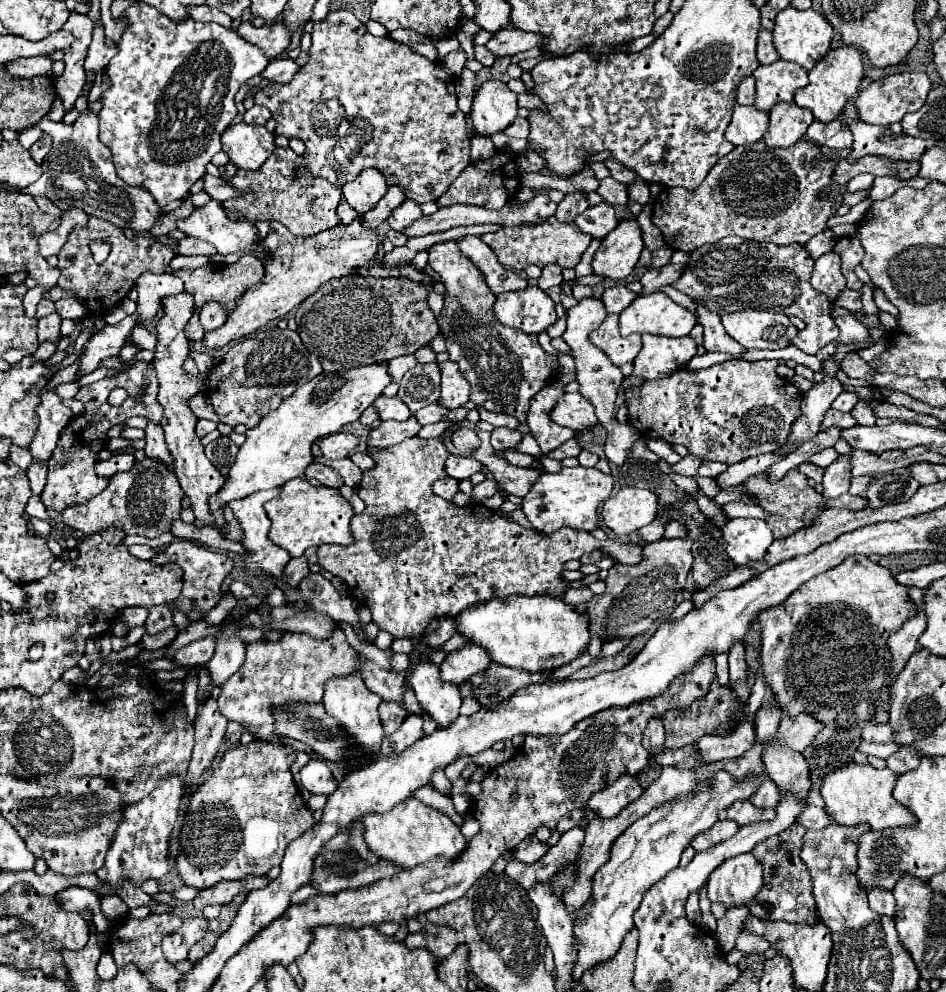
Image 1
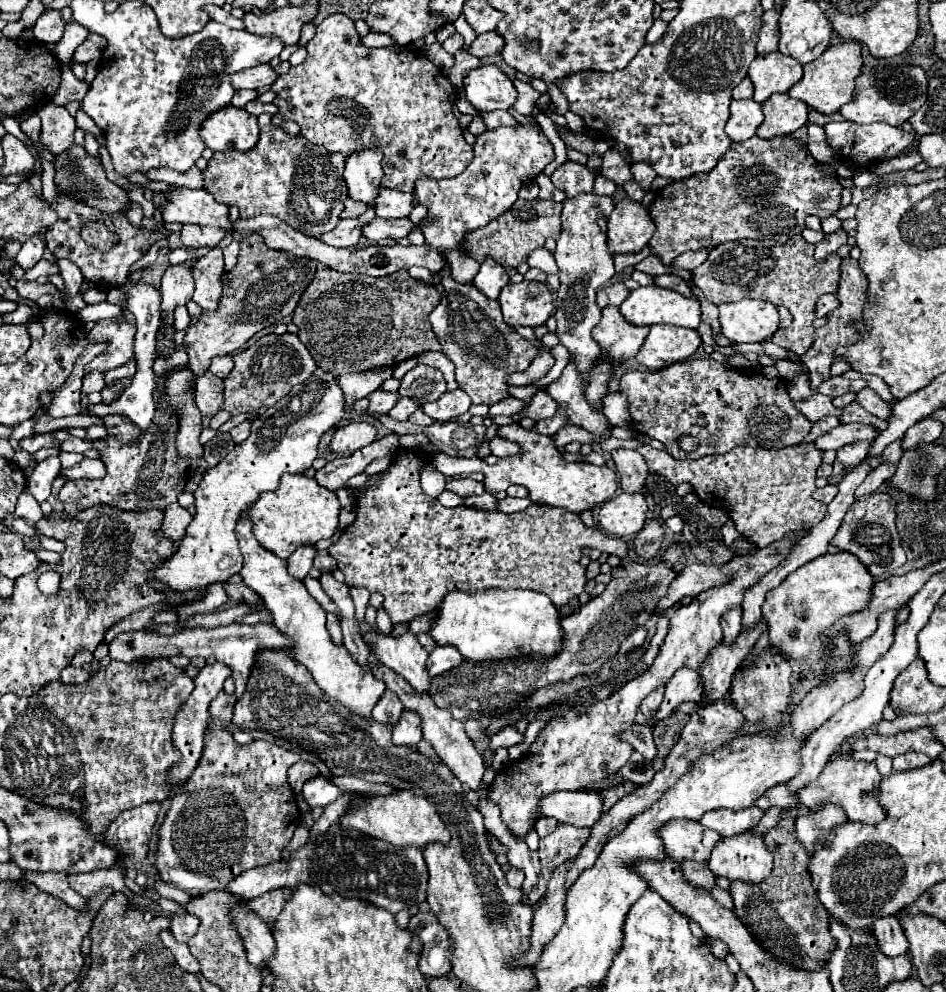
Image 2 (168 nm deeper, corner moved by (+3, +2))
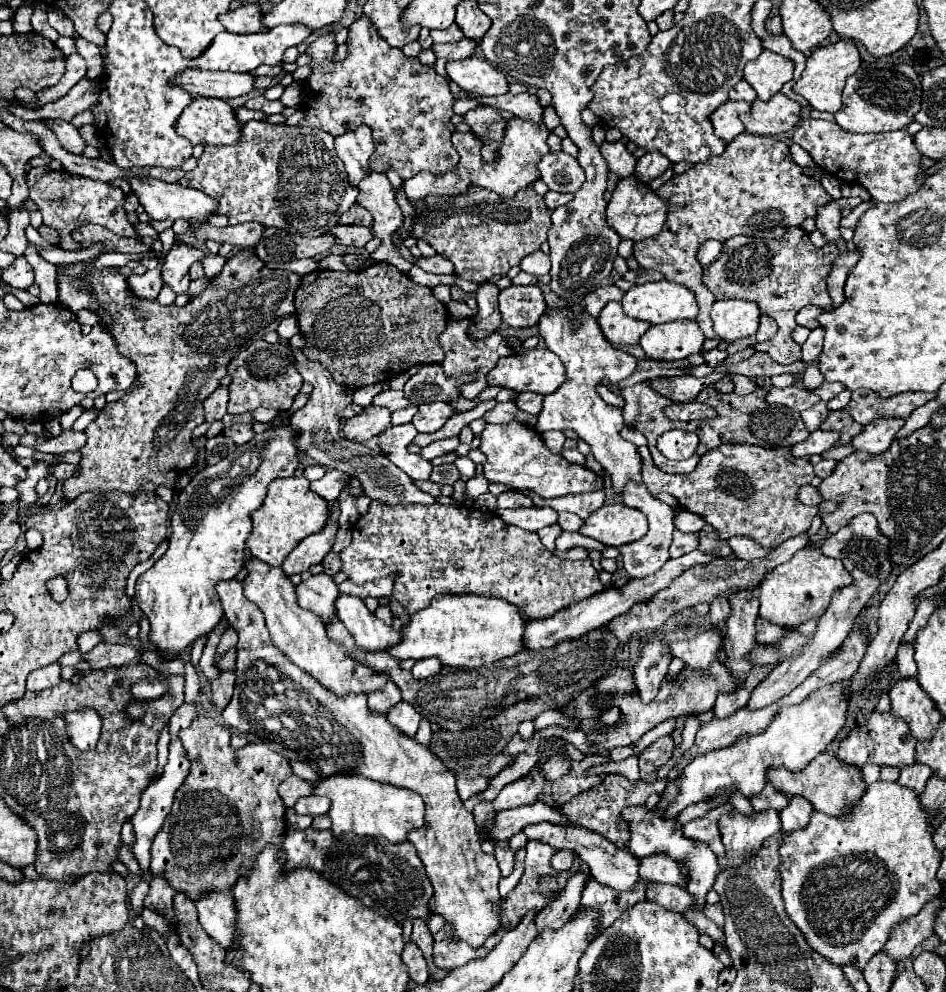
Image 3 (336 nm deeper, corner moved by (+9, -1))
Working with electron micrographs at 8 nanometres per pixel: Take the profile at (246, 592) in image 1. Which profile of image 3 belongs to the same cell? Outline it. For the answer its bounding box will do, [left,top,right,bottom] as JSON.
[216,579,500,947]

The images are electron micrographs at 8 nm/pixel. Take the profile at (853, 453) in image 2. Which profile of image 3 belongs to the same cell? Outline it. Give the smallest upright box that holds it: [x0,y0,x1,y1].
[852,417,904,453]

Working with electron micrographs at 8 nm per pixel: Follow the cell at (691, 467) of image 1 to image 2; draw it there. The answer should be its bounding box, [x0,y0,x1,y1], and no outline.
[638,444,826,548]

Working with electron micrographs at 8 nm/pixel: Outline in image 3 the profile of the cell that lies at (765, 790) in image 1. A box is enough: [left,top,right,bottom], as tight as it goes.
[752,783,788,811]

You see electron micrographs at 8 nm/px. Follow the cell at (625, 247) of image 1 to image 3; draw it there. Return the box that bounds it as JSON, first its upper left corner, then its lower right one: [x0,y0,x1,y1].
[606,175,668,241]

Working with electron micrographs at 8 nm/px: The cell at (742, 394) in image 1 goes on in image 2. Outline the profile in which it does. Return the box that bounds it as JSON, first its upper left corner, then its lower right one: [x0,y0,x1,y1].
[620,358,812,460]

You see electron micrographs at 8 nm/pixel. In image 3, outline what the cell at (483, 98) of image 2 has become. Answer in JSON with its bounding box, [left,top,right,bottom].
[446,55,508,97]

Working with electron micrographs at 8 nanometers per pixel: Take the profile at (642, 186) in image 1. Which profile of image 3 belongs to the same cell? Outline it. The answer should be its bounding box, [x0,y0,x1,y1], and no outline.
[636,153,670,183]

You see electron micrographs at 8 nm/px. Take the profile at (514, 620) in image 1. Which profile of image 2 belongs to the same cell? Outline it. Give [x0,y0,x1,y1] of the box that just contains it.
[430,590,564,660]

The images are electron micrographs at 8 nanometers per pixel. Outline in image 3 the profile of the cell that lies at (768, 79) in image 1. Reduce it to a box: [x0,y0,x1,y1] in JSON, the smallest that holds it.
[744,49,794,101]

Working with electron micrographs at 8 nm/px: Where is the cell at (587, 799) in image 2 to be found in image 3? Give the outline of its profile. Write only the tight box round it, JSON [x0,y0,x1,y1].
[480,801,568,841]

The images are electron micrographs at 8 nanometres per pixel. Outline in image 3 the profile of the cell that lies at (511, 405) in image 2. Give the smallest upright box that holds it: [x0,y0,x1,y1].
[516,391,544,415]

